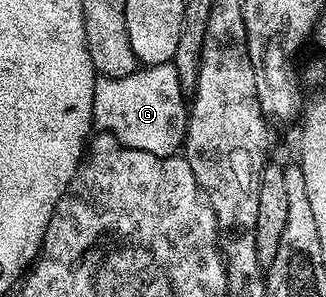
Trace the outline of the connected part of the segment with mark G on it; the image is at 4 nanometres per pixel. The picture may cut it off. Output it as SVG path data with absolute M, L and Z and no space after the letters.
M172 62L139 68L123 78L99 77L92 100L94 126L128 148L168 158L183 149L186 140L188 98Z

